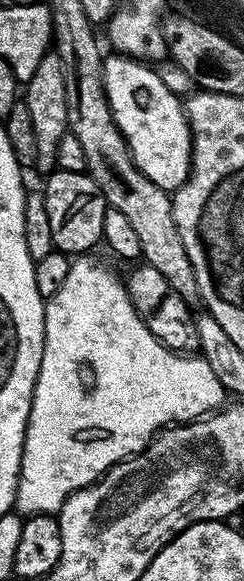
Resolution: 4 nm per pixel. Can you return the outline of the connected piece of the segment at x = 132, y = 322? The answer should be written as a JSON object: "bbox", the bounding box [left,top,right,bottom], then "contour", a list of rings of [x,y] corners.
{"bbox":[16,258,228,516],"contour":[[[78,258],[73,261],[68,270],[68,279],[54,296],[45,301],[46,306],[46,337],[44,338],[44,354],[38,371],[38,381],[34,387],[34,397],[30,407],[30,423],[26,426],[26,437],[22,447],[22,465],[18,475],[18,494],[16,508],[26,516],[44,516],[56,514],[62,508],[67,496],[76,490],[87,488],[101,480],[114,464],[127,460],[138,452],[145,450],[146,445],[158,435],[163,428],[176,424],[189,424],[192,420],[201,420],[203,416],[223,407],[227,403],[228,393],[223,388],[220,378],[212,374],[208,362],[198,354],[179,354],[171,352],[155,338],[148,330],[146,322],[138,317],[138,311],[132,306],[130,296],[126,292],[126,285],[121,275],[117,276],[110,268],[97,264],[90,258]]]}

